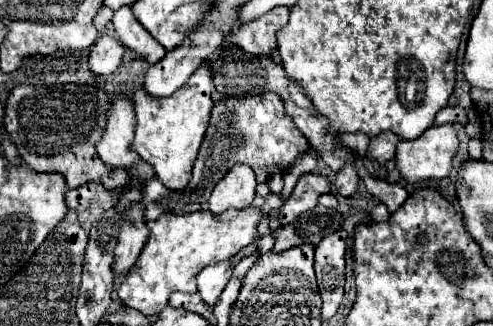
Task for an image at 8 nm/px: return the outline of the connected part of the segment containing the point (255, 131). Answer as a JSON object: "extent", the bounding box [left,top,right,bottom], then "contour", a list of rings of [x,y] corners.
{"extent":[142,93,310,219],"contour":[[[262,93],[256,97],[226,97],[214,103],[210,113],[210,123],[200,145],[198,157],[194,161],[192,179],[188,187],[174,197],[162,197],[162,183],[154,177],[144,185],[142,199],[146,205],[146,219],[158,219],[162,213],[194,213],[204,203],[208,203],[216,183],[238,163],[246,163],[256,173],[256,181],[264,183],[276,173],[284,173],[300,155],[310,149],[304,135],[296,129],[292,119],[284,109],[282,97],[276,93]]]}

